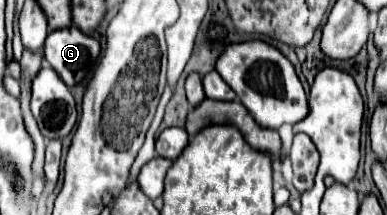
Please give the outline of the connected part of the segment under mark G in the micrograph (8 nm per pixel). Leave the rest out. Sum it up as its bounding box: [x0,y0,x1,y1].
[45,27,99,87]

